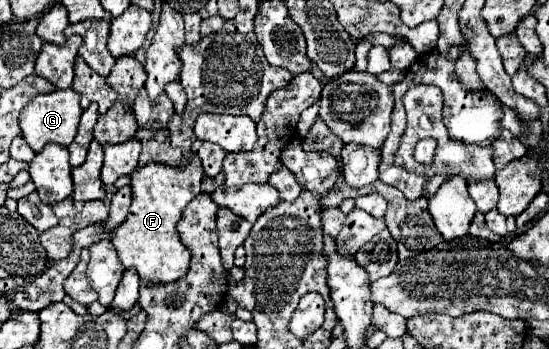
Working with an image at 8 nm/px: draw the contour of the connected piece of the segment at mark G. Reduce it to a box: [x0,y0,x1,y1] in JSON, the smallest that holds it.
[20,88,82,152]

